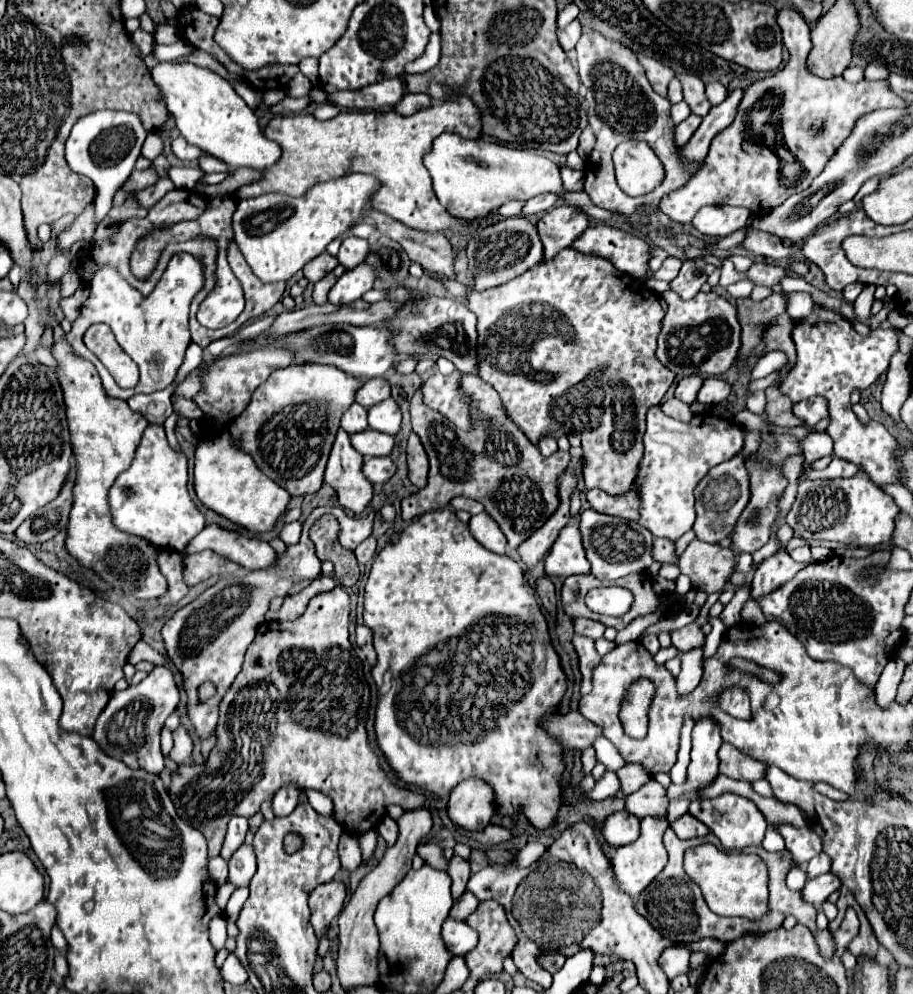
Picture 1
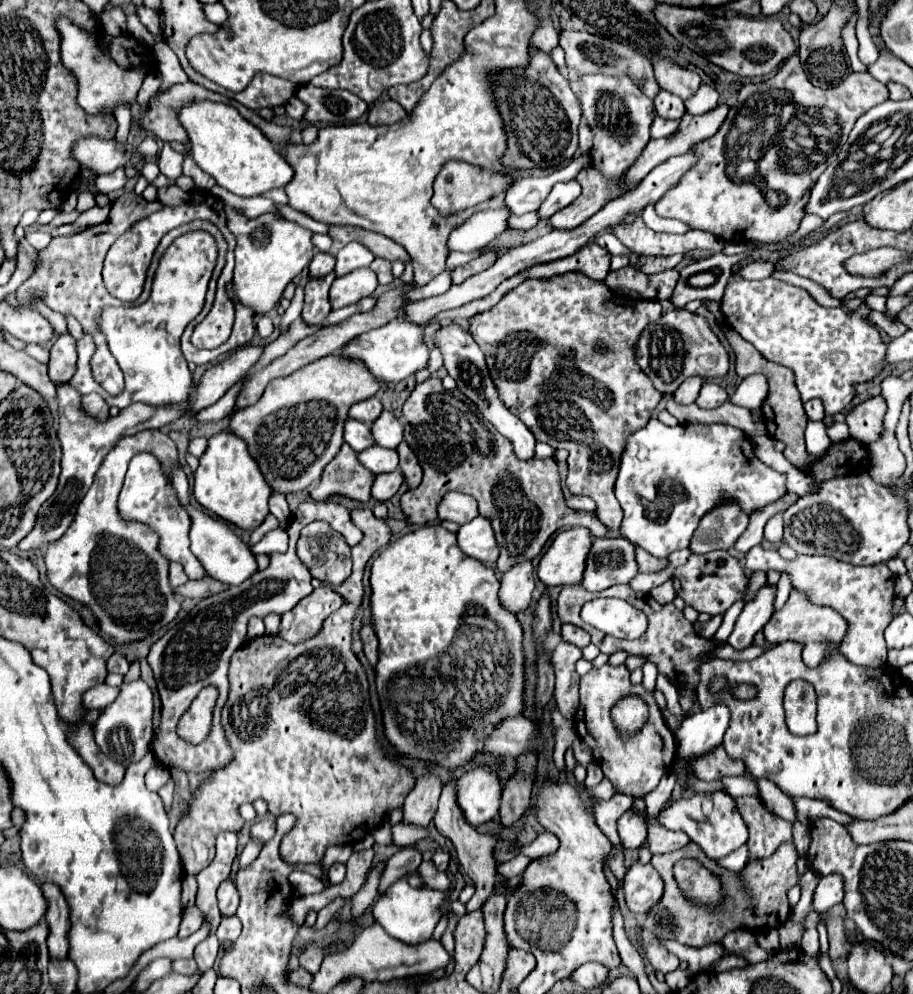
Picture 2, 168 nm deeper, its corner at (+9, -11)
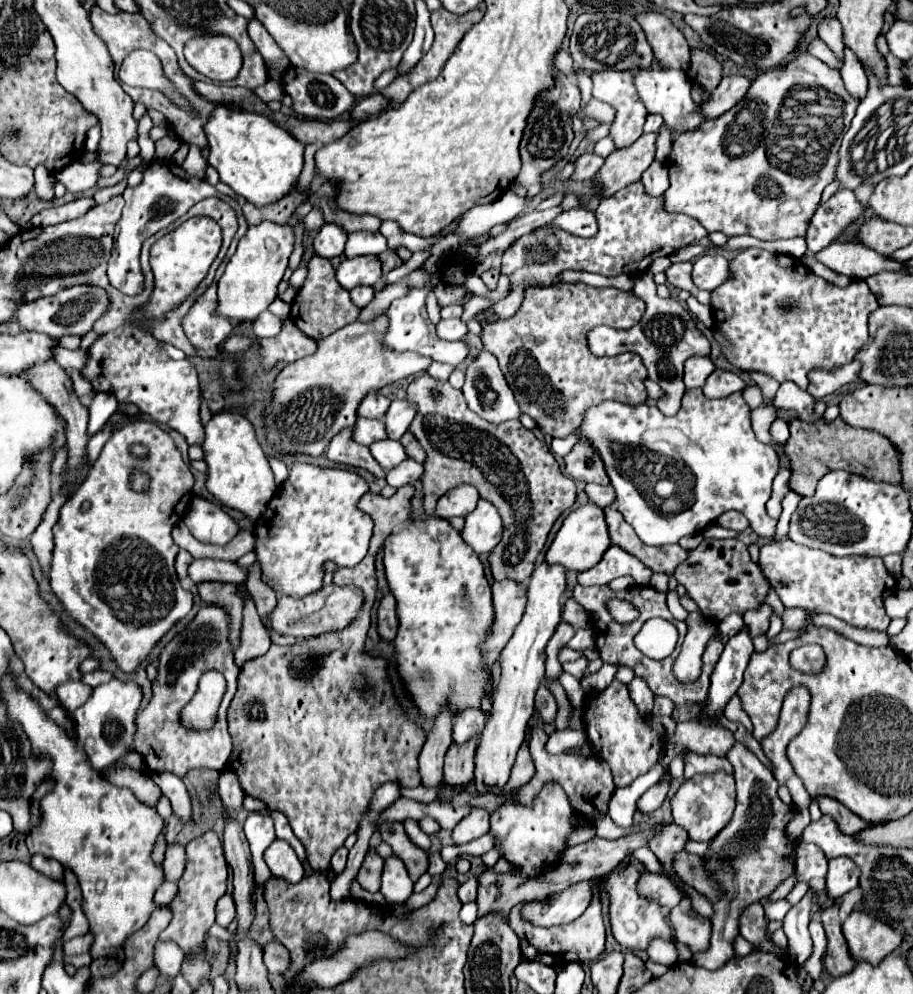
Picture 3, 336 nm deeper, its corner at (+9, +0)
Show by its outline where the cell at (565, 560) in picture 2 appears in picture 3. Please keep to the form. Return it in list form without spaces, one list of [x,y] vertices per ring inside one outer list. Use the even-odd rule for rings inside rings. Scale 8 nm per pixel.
[[[586,503],[584,507],[574,509],[564,519],[550,549],[546,551],[546,561],[552,565],[562,565],[564,569],[586,571],[600,561],[600,557],[604,555],[604,549],[608,549],[608,545],[610,545],[610,537],[608,537],[606,521],[604,521],[604,511],[600,507],[596,507],[594,503]]]

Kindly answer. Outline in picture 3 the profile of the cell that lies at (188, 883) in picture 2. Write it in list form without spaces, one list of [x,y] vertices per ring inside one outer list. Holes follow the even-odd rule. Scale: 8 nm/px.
[[[166,881],[158,891],[156,891],[156,903],[166,905],[172,903],[178,895],[178,881]]]

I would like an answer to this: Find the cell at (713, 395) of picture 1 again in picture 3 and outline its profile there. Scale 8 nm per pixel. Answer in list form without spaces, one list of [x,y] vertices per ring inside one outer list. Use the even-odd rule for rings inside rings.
[[[714,369],[712,375],[706,379],[706,385],[702,387],[704,395],[708,399],[722,399],[728,397],[730,393],[742,391],[746,387],[746,383],[732,371],[724,371],[724,369]]]

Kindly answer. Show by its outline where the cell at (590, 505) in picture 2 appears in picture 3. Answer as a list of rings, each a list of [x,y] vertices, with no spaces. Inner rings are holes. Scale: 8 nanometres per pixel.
[[[588,483],[586,485],[586,495],[588,495],[588,499],[594,503],[594,505],[598,505],[598,507],[608,507],[608,505],[612,505],[614,503],[614,493],[612,493],[612,487],[602,487],[602,485],[596,485],[596,483]]]

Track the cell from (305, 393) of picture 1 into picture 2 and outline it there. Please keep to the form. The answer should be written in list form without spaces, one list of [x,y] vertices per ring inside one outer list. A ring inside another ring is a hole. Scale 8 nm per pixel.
[[[340,352],[324,356],[286,378],[276,378],[268,384],[262,398],[232,416],[230,428],[246,440],[250,454],[260,464],[260,470],[272,490],[290,494],[310,490],[324,466],[338,454],[344,444],[344,422],[348,408],[360,400],[372,398],[386,384],[376,380],[364,364],[348,360]],[[264,428],[264,450],[262,450]]]

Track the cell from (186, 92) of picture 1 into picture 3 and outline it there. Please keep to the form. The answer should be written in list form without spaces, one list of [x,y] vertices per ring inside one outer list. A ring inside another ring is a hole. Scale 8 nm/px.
[[[218,105],[208,117],[204,133],[208,139],[208,165],[218,171],[222,183],[230,185],[256,207],[264,207],[286,195],[302,171],[304,145],[264,115]]]

